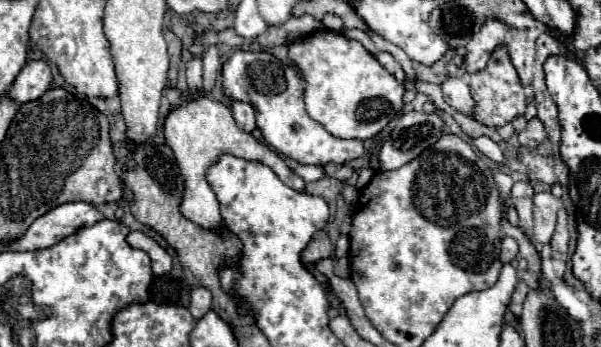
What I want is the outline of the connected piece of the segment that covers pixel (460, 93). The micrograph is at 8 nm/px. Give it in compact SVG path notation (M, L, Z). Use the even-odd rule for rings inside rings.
M450 77L450 79L446 79L442 83L442 91L444 91L444 99L446 99L448 105L456 107L458 113L474 117L474 105L476 105L476 101L472 99L472 93L470 93L470 87L468 87L466 79Z

